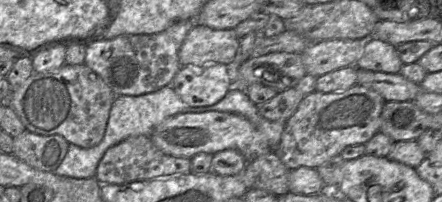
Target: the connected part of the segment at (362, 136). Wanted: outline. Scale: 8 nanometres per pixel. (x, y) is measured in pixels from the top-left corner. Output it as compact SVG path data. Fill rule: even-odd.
M360 84L347 90L324 93L314 91L303 97L295 113L286 121L275 153L289 169L317 168L340 155L348 146L365 144L380 130L380 116L386 100Z

